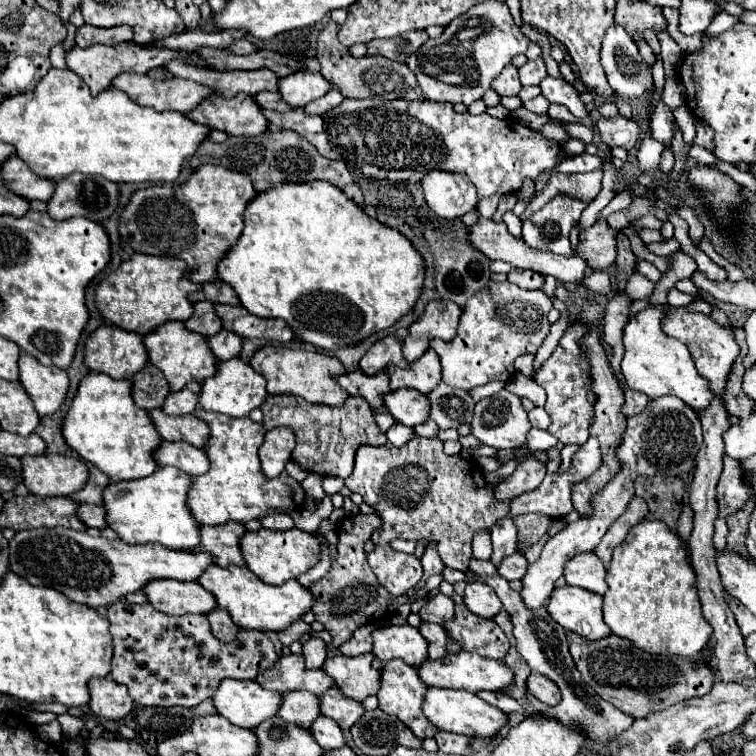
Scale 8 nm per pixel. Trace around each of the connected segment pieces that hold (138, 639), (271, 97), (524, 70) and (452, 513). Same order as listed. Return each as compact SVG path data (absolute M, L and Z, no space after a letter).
M126 600L114 602L106 610L106 618L110 620L110 632L114 636L114 658L112 658L112 672L110 678L124 684L140 706L198 706L206 698L212 698L218 684L224 678L236 680L256 680L260 672L272 668L272 662L278 660L272 640L266 632L260 630L240 630L236 640L222 644L218 638L212 636L208 620L204 614L190 614L190 616L168 616L156 610L150 604L130 604Z
M264 92L264 94L256 94L254 100L266 108L266 110L276 110L276 112L290 112L292 106L288 102L282 100L280 92Z
M542 58L528 60L520 68L520 82L524 86L528 86L528 84L540 84L544 78L546 78L546 66L544 66L544 60Z
M414 436L414 438L412 438L406 446L402 446L402 448L396 448L396 446L392 446L390 442L384 444L384 446L380 446L380 448L376 448L376 446L360 446L360 450L356 452L354 472L352 472L350 478L346 478L346 486L348 486L352 492L362 494L362 496L364 496L364 502L376 508L378 516L382 518L382 528L380 528L380 532L376 532L376 534L382 534L382 536L386 536L386 538L390 538L390 540L394 540L394 538L402 538L402 540L422 540L422 538L426 538L428 542L436 542L444 566L454 568L454 570L462 570L462 572L468 570L468 562L470 562L470 558L472 558L472 538L474 538L474 534L478 534L478 532L482 532L482 530L490 530L500 518L506 518L508 512L510 512L510 502L502 502L502 500L496 498L496 482L488 482L486 476L476 468L476 464L474 464L472 460L466 460L466 458L462 458L460 454L448 456L448 454L444 452L442 440L438 440L438 438Z

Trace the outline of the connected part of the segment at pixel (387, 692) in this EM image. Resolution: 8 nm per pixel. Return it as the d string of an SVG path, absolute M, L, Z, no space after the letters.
M392 660L384 666L382 686L380 686L380 692L378 692L380 708L386 714L398 716L398 720L402 720L420 740L432 738L436 734L436 726L432 726L432 722L422 712L422 702L424 702L426 692L428 692L428 686L422 682L422 678L418 676L418 670L414 666L408 666L404 660Z

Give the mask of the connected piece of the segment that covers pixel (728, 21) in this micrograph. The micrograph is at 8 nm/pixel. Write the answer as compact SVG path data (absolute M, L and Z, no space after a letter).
M720 12L714 20L712 20L712 24L708 26L708 34L720 34L720 32L724 32L724 30L728 30L728 28L732 28L732 26L736 26L740 20L738 20L738 16L730 16L728 12Z

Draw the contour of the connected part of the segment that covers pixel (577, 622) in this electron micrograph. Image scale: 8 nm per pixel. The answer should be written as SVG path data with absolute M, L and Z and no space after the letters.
M576 586L556 588L546 604L552 618L566 630L588 640L600 640L612 634L604 622L602 596Z

